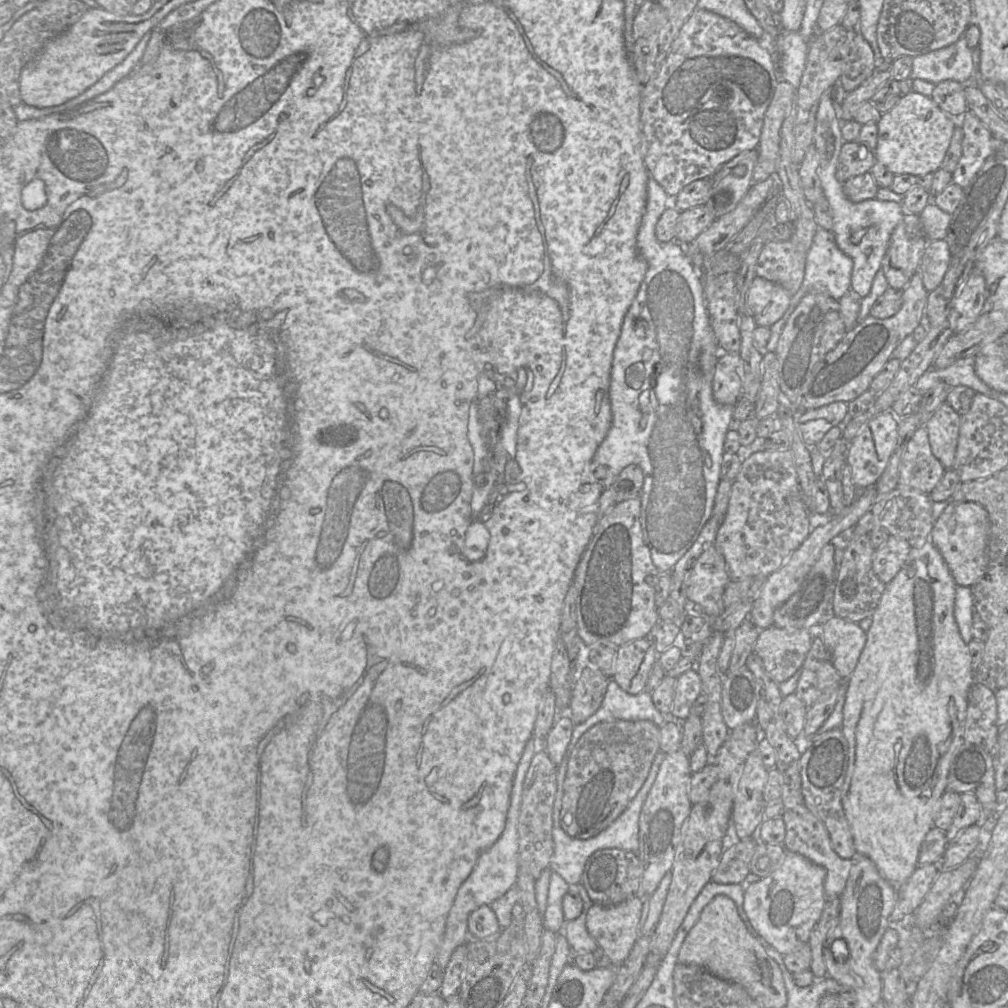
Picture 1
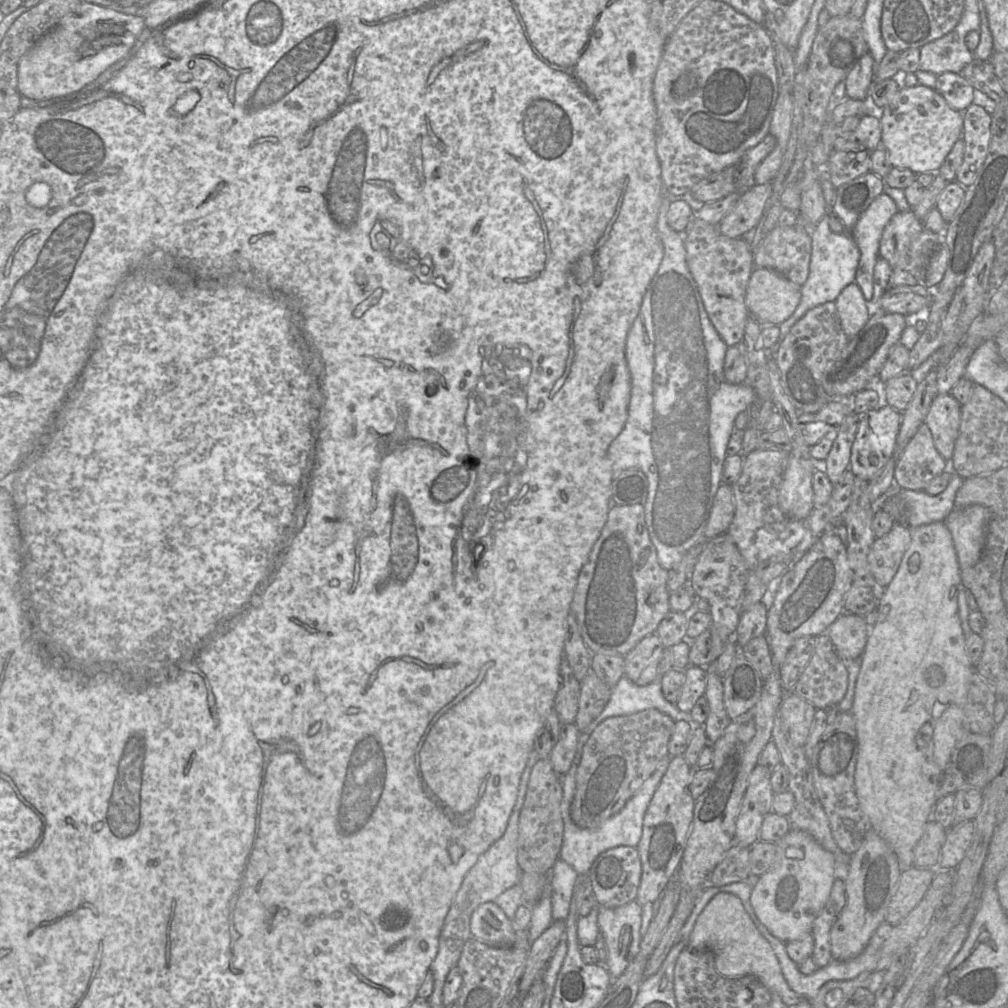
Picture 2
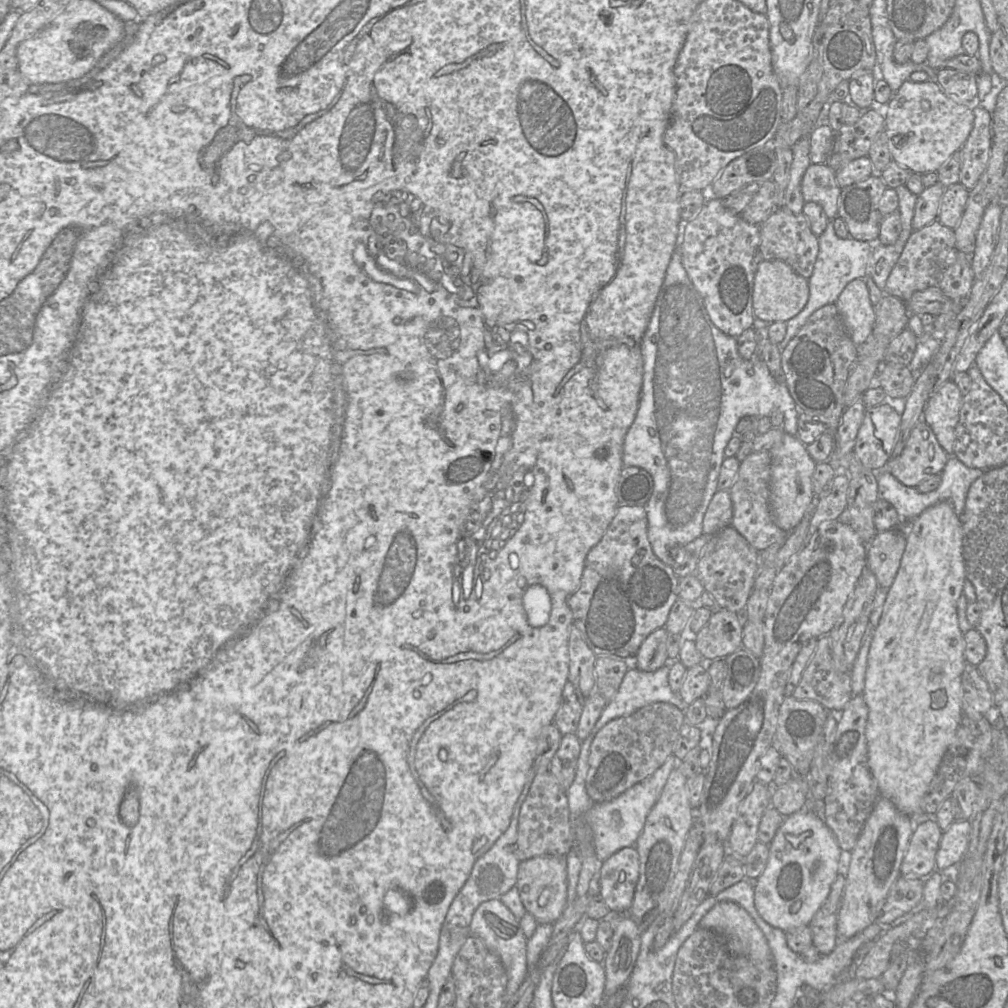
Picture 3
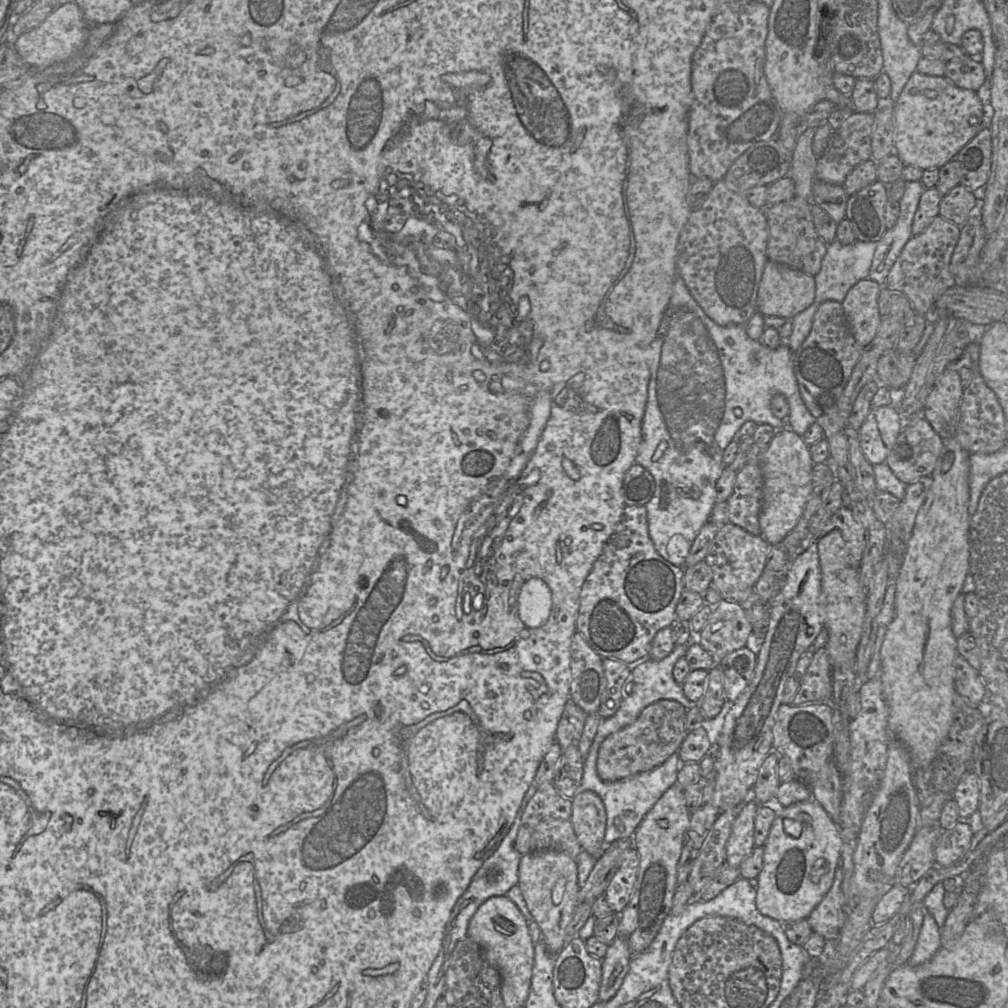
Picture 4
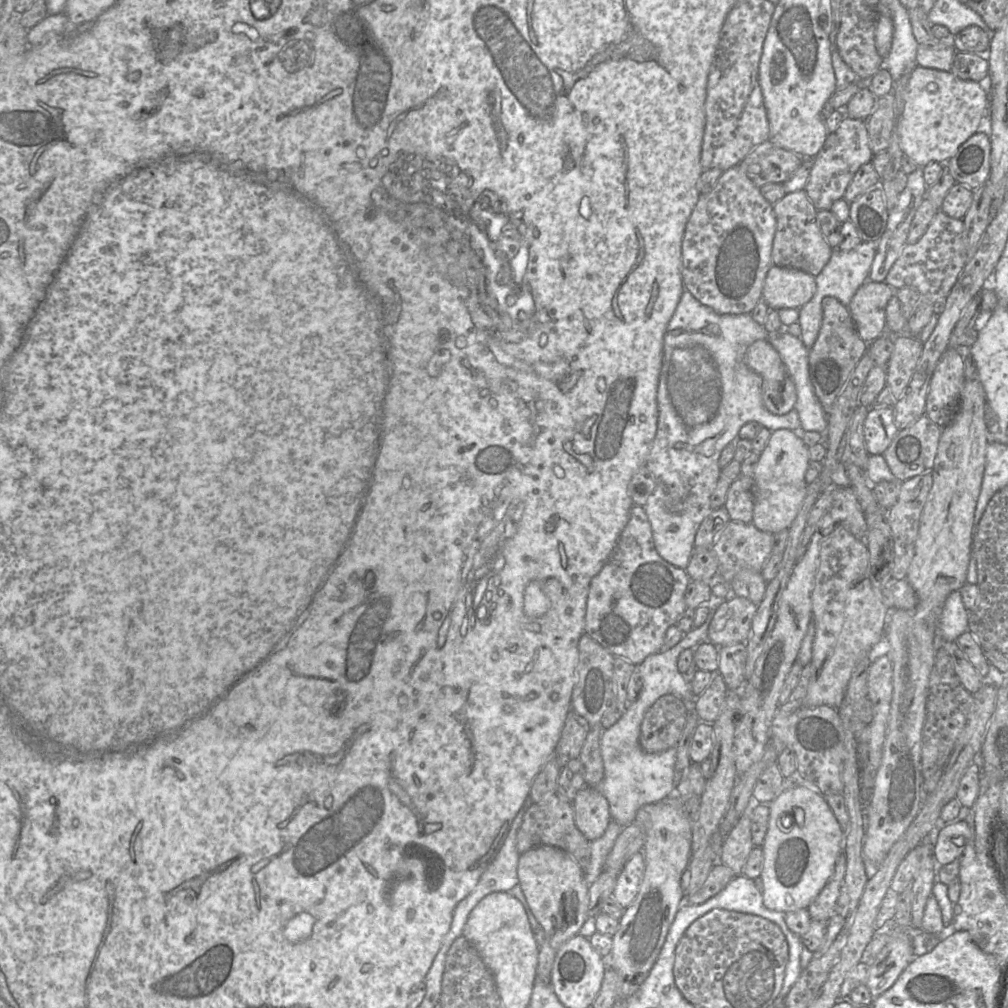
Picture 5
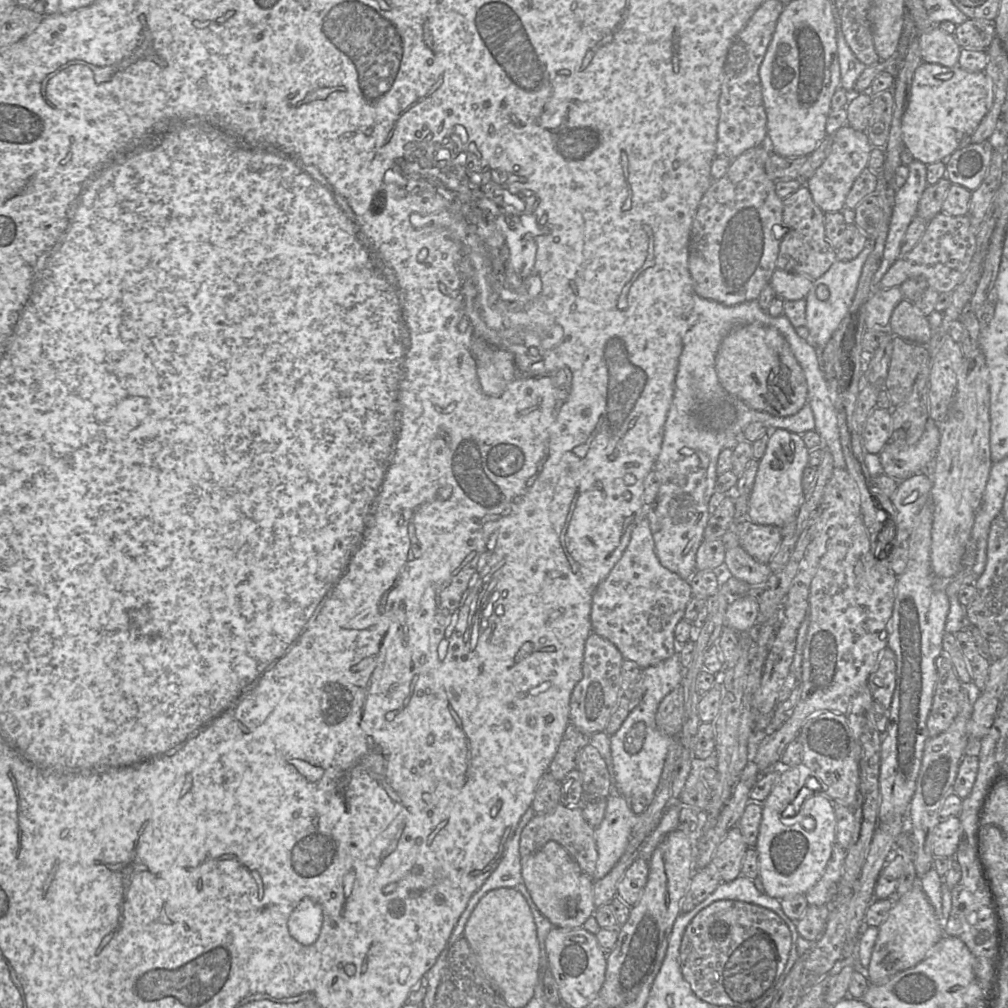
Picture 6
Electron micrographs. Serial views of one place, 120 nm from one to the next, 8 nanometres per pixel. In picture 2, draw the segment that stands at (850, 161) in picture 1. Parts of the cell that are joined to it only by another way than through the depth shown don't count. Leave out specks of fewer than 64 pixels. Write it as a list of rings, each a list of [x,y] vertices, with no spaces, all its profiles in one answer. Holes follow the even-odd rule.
[[[833,151],[824,171],[837,189],[843,184],[870,171],[872,152]]]

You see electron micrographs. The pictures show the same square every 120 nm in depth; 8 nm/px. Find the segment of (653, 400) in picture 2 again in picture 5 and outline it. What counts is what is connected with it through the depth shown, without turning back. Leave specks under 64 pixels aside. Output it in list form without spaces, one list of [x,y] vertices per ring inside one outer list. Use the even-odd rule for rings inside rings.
[[[684,290],[679,303],[675,309],[675,312],[669,321],[666,332],[664,334],[663,341],[663,359],[662,367],[659,375],[659,383],[657,390],[657,404],[658,404],[658,425],[655,439],[653,441],[649,456],[646,461],[646,466],[649,468],[653,475],[655,482],[655,489],[652,495],[647,500],[645,506],[643,506],[645,513],[652,529],[652,537],[654,540],[654,546],[657,553],[662,559],[670,563],[671,565],[686,570],[689,560],[694,551],[694,541],[698,528],[700,527],[702,521],[710,514],[712,511],[710,505],[710,497],[716,487],[717,481],[720,476],[722,468],[719,466],[719,458],[723,449],[729,444],[734,443],[739,438],[739,431],[743,425],[748,422],[756,421],[760,423],[763,427],[768,428],[771,432],[778,429],[789,429],[792,431],[806,432],[806,431],[816,431],[823,435],[825,442],[825,434],[828,429],[828,417],[821,403],[819,402],[817,396],[815,395],[814,388],[810,379],[809,373],[809,349],[805,346],[801,338],[795,337],[790,334],[787,330],[778,330],[774,332],[768,332],[763,325],[758,324],[750,314],[718,314],[713,309],[700,303],[688,290]],[[757,340],[768,341],[779,353],[782,362],[784,363],[787,371],[793,380],[796,391],[797,400],[794,409],[785,415],[772,414],[767,410],[762,399],[762,378],[756,372],[751,370],[745,361],[745,354],[748,347]],[[707,439],[714,439],[715,441],[715,452],[712,456],[706,457],[701,453],[695,451],[689,451],[686,448],[676,448],[677,443],[689,444],[693,447],[700,445]]]

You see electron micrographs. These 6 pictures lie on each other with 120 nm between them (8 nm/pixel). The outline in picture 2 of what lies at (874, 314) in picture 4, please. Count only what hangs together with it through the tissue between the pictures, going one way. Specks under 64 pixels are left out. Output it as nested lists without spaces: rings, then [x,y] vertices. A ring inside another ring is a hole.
[[[855,282],[841,291],[835,304],[842,329],[848,338],[855,336],[865,326],[873,311]]]

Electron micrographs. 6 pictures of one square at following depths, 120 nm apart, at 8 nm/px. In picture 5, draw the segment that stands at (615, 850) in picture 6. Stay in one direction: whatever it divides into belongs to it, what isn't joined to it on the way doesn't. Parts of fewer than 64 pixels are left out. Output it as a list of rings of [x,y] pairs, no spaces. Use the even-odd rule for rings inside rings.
[[[610,820],[604,834],[590,842],[590,863],[585,870],[585,880],[592,884],[603,872],[608,854],[623,827]]]

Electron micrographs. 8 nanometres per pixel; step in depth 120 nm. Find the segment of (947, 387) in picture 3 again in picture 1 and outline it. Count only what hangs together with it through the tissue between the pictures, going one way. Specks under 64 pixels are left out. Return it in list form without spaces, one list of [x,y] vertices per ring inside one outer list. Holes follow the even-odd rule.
[[[944,402],[926,423],[932,453],[943,467],[951,469],[958,446],[961,416]]]

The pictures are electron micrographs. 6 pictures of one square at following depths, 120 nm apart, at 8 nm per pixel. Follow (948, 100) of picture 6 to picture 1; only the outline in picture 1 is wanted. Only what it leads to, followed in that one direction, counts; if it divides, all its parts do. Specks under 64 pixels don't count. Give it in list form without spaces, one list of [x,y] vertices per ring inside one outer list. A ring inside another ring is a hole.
[[[911,91],[902,95],[892,109],[880,116],[875,159],[894,175],[934,173],[941,168],[957,124],[959,119],[943,112],[931,97]]]

